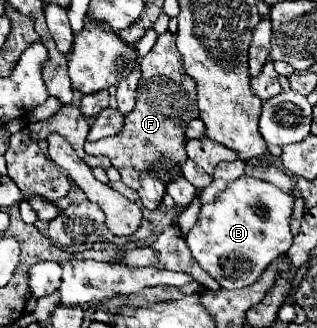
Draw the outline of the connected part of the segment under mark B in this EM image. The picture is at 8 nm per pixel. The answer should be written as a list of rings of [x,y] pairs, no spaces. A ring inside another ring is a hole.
[[[242,175],[240,179],[232,181],[210,205],[202,205],[196,225],[186,235],[186,245],[192,251],[194,259],[200,263],[200,267],[212,279],[216,279],[222,289],[242,289],[242,287],[248,287],[248,285],[252,285],[252,283],[256,283],[260,279],[264,269],[278,255],[282,255],[282,253],[286,253],[290,249],[290,245],[292,245],[290,215],[292,215],[294,201],[296,201],[294,193],[286,193],[286,191],[278,189],[276,185],[272,185],[268,181],[260,181],[260,179]],[[252,201],[262,201],[266,205],[266,209],[268,209],[266,221],[260,221],[260,217],[256,213],[252,213]]]

